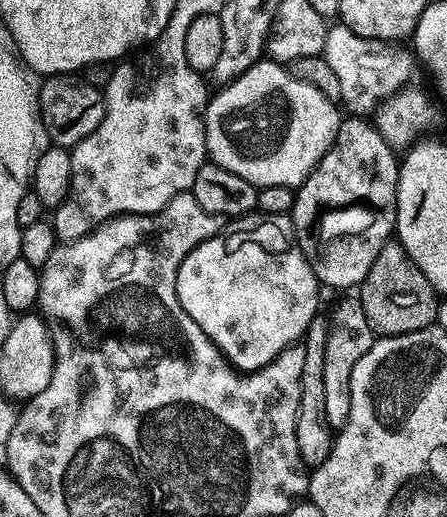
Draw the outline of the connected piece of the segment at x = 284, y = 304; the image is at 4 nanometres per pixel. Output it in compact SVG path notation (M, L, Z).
M260 211L247 213L244 217L230 220L221 232L215 234L211 239L199 243L199 247L195 247L195 251L191 251L191 255L187 255L187 259L183 259L177 276L177 294L179 295L179 303L183 303L183 311L187 311L187 315L191 315L191 319L195 319L195 323L199 323L199 327L203 327L203 331L217 344L217 349L239 371L263 368L267 363L274 361L282 351L291 345L298 344L304 338L309 329L309 324L319 313L319 309L317 309L317 289L319 290L318 279L309 265L309 260L305 258L299 247L292 220L286 215L267 215Z

